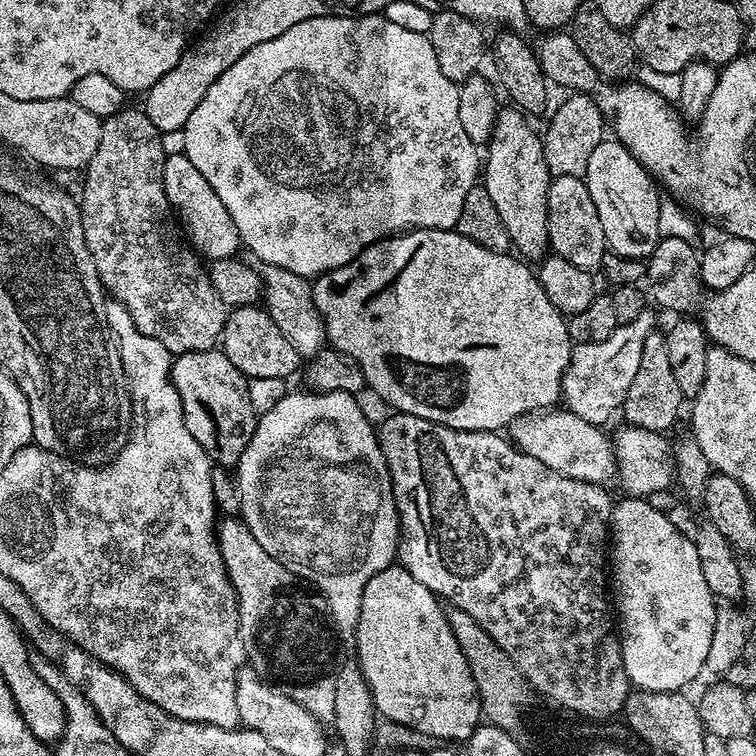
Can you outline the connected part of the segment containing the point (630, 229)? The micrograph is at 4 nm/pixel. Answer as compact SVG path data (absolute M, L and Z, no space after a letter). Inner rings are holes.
M615 138L600 140L590 154L589 165L586 166L586 174L582 179L597 207L609 249L626 258L644 260L650 257L660 236L658 210L662 194L658 192L655 179L626 150L624 144Z

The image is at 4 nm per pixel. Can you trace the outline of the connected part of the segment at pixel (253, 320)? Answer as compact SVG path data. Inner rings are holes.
M247 304L241 308L233 308L224 323L222 350L238 370L249 378L282 378L287 381L301 367L302 358L290 342L286 342L286 334L274 326L274 318L263 307Z

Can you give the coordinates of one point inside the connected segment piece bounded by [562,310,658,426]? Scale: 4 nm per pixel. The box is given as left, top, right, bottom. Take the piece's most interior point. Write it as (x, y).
(598, 377)

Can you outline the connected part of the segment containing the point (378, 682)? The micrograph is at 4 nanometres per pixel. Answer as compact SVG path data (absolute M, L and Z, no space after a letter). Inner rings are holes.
M393 566L374 574L362 590L362 606L354 633L354 660L372 691L377 713L384 720L410 726L439 740L464 742L481 723L480 697L470 666L462 650L458 650L458 638L454 638L454 630L450 630L447 611L440 607L442 604L436 595L426 590L426 586L422 586L422 582L418 582L418 578L404 567Z

